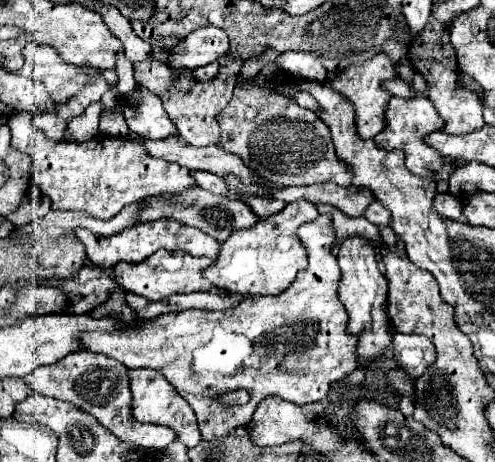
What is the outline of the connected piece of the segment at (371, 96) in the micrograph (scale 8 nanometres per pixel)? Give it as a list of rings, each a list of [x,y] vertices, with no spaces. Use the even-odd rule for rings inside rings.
[[[376,54],[374,58],[360,62],[360,64],[352,64],[346,70],[342,70],[338,76],[334,76],[330,80],[332,88],[336,88],[340,94],[348,96],[348,100],[352,100],[354,108],[356,108],[356,128],[358,128],[358,136],[360,138],[374,138],[376,134],[380,134],[384,130],[384,108],[388,106],[388,100],[392,98],[392,94],[382,86],[384,80],[396,78],[396,62],[390,60],[388,54]]]

